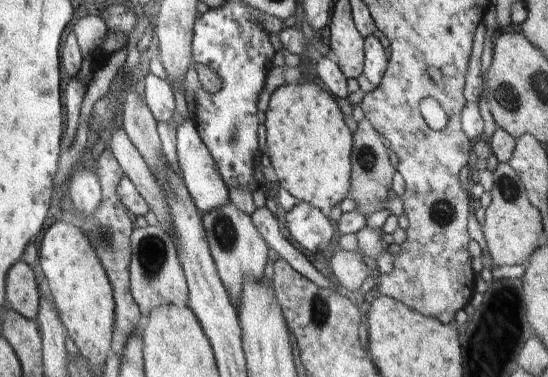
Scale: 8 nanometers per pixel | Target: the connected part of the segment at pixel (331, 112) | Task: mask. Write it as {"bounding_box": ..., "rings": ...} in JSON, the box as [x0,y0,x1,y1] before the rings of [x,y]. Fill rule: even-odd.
{"bounding_box":[265,81,354,218],"rings":[[[307,81],[287,83],[274,90],[265,113],[265,151],[278,176],[279,187],[330,218],[332,208],[340,205],[350,194],[350,154],[354,146],[353,134],[344,122],[335,97],[318,84]]]}

